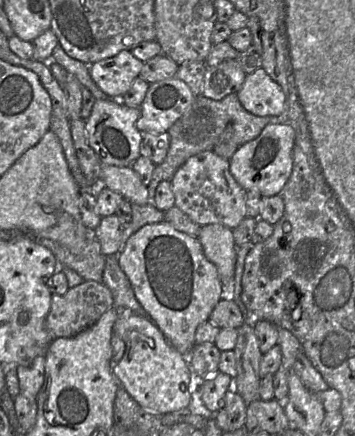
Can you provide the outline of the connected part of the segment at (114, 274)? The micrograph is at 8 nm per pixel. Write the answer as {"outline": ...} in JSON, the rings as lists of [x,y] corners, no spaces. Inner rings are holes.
{"outline":[[[117,256],[106,257],[103,271],[103,283],[110,290],[113,297],[114,308],[118,310],[118,313],[120,310],[129,310],[156,325],[152,317],[137,300],[128,277],[119,266]]]}

